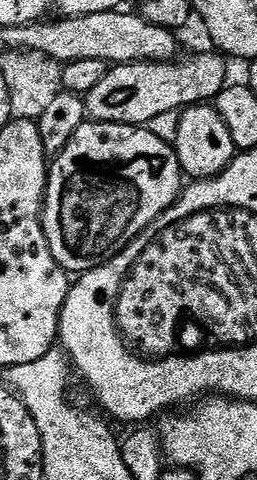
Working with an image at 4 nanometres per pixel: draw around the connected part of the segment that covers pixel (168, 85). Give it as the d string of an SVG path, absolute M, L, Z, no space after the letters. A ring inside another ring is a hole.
M208 49L202 55L193 55L190 59L174 57L159 59L151 63L119 63L110 66L108 73L84 96L85 110L90 120L98 123L132 123L134 125L148 125L159 113L180 112L186 107L205 105L216 100L217 95L227 86L225 79L229 71L225 68L227 62L224 54Z

